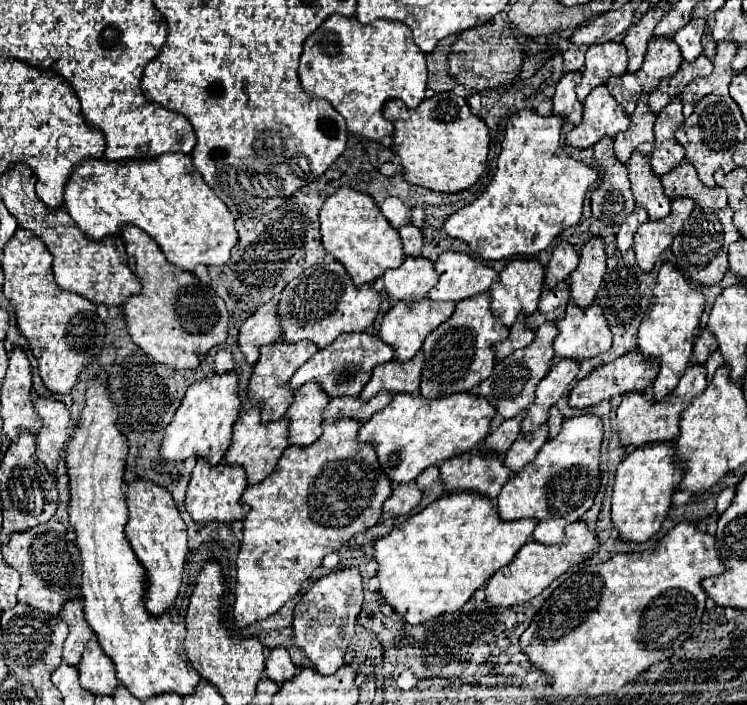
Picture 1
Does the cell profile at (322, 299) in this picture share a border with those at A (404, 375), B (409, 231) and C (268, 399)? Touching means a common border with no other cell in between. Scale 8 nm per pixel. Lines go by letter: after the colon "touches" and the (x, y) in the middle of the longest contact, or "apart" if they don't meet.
A: apart
B: apart
C: touches (301, 340)

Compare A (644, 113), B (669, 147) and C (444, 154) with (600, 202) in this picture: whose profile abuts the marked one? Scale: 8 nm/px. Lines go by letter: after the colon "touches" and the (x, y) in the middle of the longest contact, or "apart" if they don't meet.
A: touches (614, 153)
B: apart
C: apart

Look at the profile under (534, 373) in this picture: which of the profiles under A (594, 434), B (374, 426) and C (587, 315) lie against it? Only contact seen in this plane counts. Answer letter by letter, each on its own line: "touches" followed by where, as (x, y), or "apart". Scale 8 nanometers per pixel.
A: apart
B: touches (489, 400)
C: touches (554, 339)

